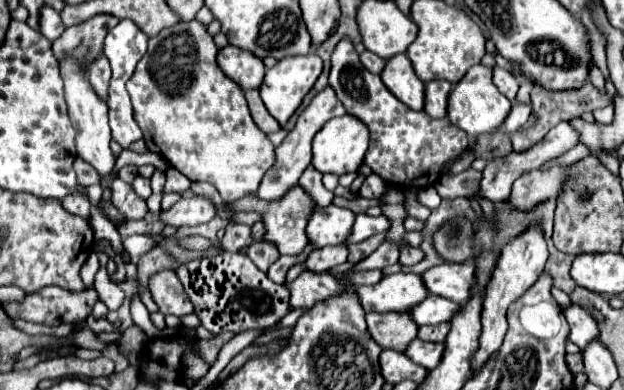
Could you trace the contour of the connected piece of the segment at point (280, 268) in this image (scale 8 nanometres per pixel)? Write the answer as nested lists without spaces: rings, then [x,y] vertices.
[[[309,245],[307,249],[305,249],[305,253],[301,253],[301,255],[297,255],[297,257],[289,257],[289,255],[281,255],[271,267],[269,267],[269,271],[267,271],[267,277],[271,279],[271,281],[275,281],[275,283],[279,283],[279,285],[283,285],[285,283],[285,275],[287,275],[287,271],[289,271],[289,267],[291,265],[295,265],[295,263],[303,263],[305,261],[305,257],[309,255],[309,251],[313,249],[313,245]]]

